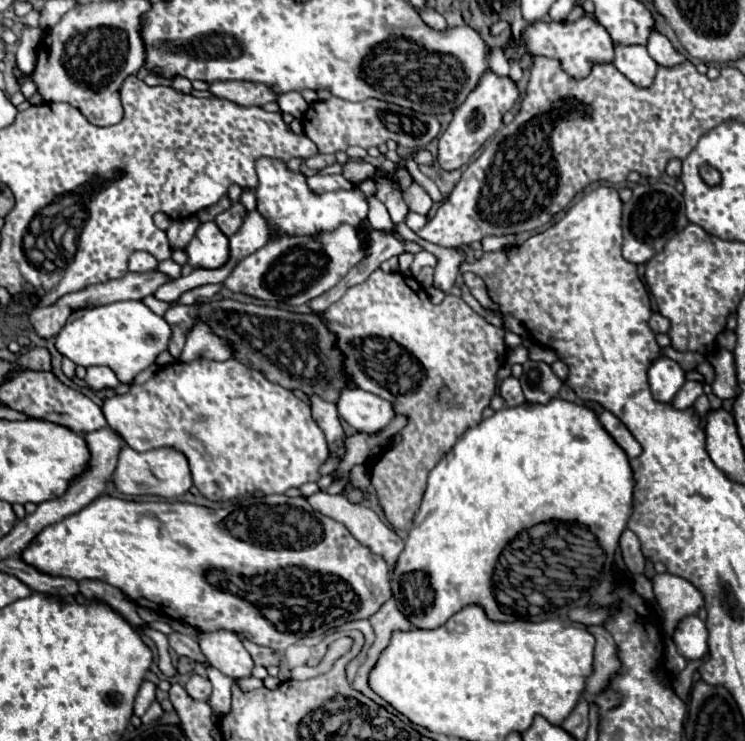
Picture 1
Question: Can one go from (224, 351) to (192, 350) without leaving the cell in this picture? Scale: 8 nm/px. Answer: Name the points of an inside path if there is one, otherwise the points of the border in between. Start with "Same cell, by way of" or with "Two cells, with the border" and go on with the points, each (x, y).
Same cell, by way of (208, 340)

